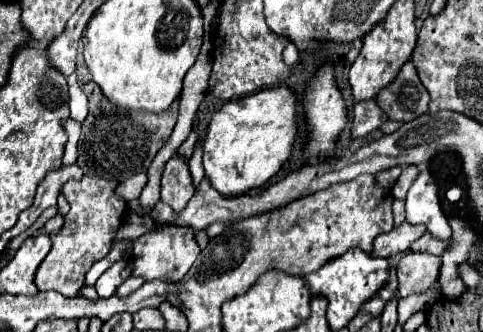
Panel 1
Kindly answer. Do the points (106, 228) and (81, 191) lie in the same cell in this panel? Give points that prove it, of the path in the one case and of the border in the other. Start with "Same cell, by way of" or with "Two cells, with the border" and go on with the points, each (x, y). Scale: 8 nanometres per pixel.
Same cell, by way of (102, 206)

